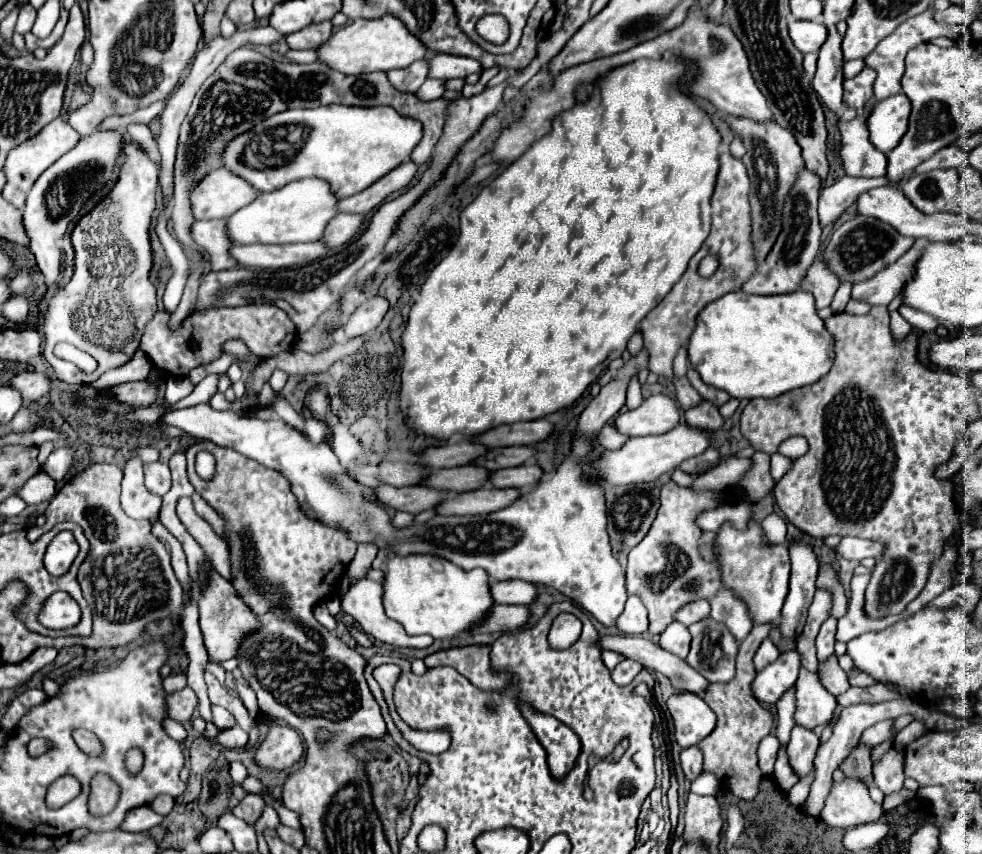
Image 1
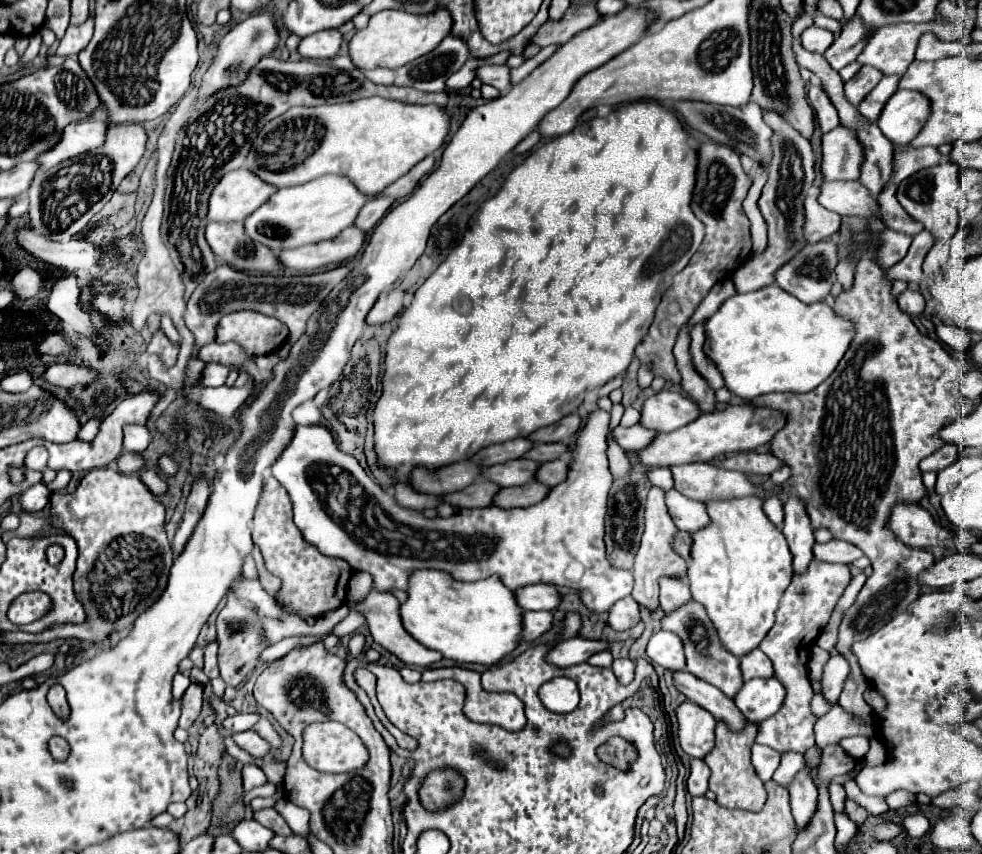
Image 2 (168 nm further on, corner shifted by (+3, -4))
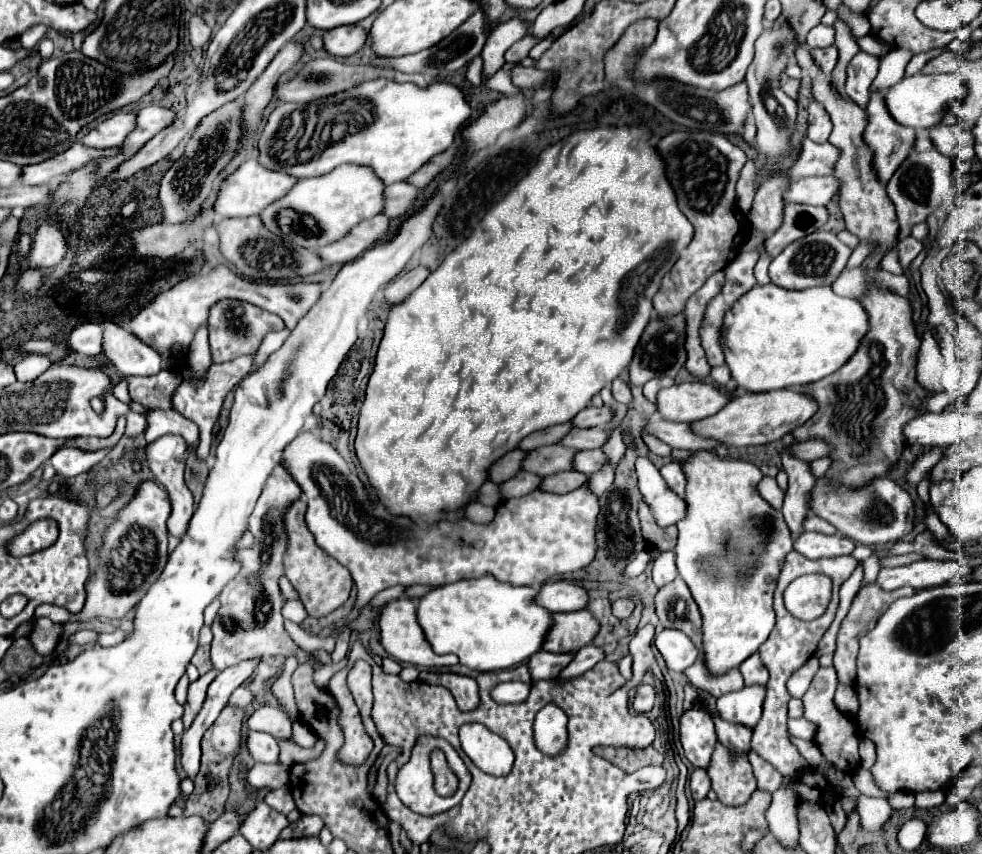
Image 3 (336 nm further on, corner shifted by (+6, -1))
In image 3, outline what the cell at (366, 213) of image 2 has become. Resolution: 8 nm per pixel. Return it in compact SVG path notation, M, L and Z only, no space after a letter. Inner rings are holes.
M408 183L388 185L386 193L384 193L384 209L382 209L382 213L386 213L386 217L400 219L414 207L416 197L418 197L418 189L408 185Z

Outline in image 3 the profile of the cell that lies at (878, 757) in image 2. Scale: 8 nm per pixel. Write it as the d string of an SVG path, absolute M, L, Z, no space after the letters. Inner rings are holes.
M860 737L860 757L862 757L862 767L870 769L876 761L876 745L868 741L866 737Z

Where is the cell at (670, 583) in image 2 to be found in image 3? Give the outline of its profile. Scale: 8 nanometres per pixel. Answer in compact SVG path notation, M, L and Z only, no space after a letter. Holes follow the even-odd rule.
M666 551L666 553L660 553L660 555L662 557L658 557L658 561L654 561L654 569L652 569L654 583L656 583L658 589L662 585L668 585L670 581L674 581L678 577L676 563L674 563L674 553L672 551Z

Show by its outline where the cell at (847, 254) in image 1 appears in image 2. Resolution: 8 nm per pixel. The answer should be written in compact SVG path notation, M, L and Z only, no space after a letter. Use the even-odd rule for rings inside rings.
M883 230L873 238L881 238L881 244L877 248L877 258L883 268L891 268L897 262L901 262L913 242L911 236L905 236L901 232L891 232L891 230Z

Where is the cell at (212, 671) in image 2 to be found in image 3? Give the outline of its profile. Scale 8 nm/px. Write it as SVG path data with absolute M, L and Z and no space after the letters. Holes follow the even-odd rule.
M210 669L198 681L190 683L190 687L188 687L188 699L186 699L186 705L184 705L184 717L182 717L184 727L190 727L190 723L198 715L198 711L200 711L200 707L204 703L204 697L206 697L206 689L214 681L216 675L218 675L218 671L216 669Z

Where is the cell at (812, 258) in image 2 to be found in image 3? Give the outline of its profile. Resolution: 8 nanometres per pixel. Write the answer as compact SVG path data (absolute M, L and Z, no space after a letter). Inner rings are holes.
M814 231L808 237L802 237L790 243L778 257L770 263L770 279L774 285L784 289L804 291L818 285L832 285L834 279L844 271L852 249L846 247L834 233L830 231Z

